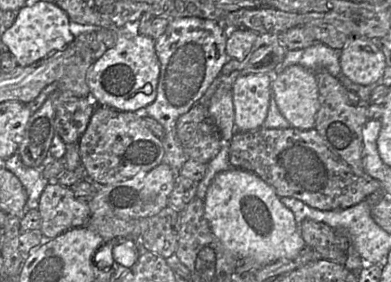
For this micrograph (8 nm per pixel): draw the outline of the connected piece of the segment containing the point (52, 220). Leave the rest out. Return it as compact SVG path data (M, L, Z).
M49 182L38 203L44 239L51 239L76 227L85 226L91 216L88 202L78 199L70 187Z

